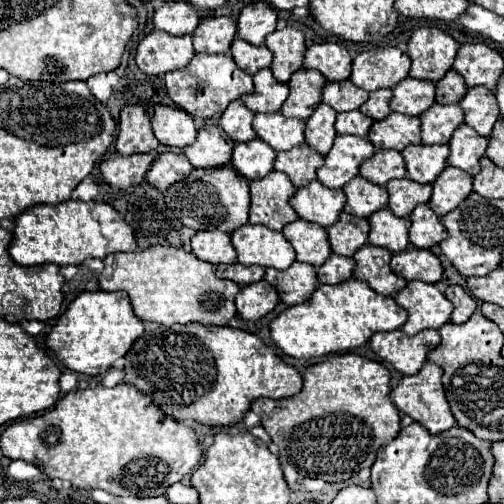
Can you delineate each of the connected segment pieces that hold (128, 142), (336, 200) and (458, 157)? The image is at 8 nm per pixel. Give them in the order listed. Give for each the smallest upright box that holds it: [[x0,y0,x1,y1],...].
[[114,106,158,154],[290,180,346,228],[448,124,488,176]]

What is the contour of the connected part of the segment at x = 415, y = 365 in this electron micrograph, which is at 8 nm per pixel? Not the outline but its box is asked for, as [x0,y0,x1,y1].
[370,330,440,374]

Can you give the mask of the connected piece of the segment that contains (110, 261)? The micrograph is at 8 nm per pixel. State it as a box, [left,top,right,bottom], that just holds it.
[98,246,240,326]

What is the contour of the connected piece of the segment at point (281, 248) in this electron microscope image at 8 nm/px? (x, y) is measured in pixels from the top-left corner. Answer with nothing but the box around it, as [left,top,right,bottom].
[232,224,294,270]

